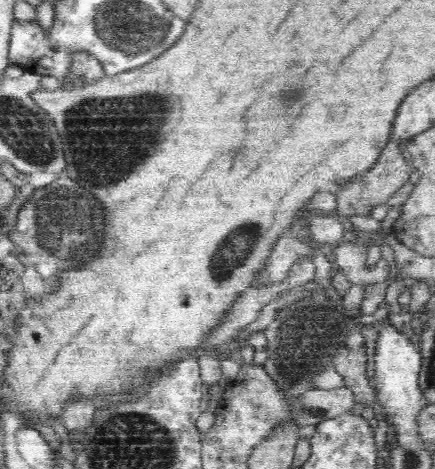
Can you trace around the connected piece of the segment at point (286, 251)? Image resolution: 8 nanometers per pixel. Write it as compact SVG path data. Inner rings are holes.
M288 237L278 240L272 251L270 257L268 257L268 273L264 273L264 277L260 277L260 281L256 281L256 285L274 285L274 283L282 283L286 277L286 273L290 270L300 259L310 259L311 251L310 247L316 247L312 242L312 245L306 245L308 242L298 241L298 237Z

